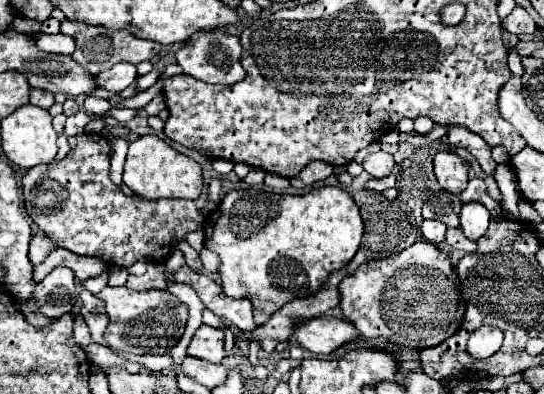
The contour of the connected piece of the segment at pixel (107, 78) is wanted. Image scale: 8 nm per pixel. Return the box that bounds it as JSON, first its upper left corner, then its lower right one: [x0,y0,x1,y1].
[94,64,136,94]

